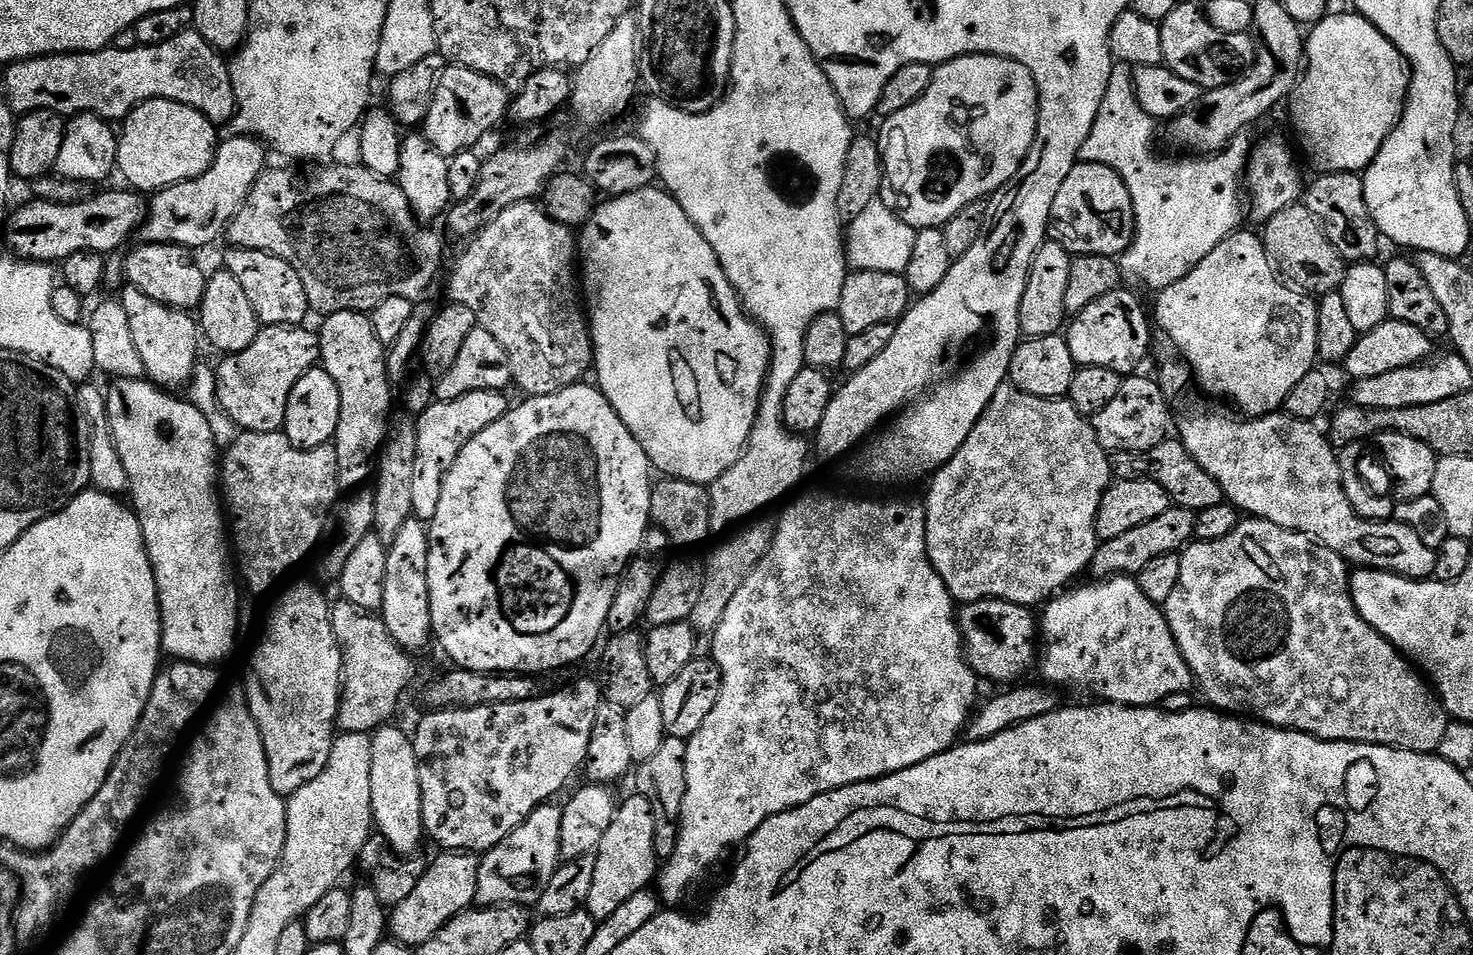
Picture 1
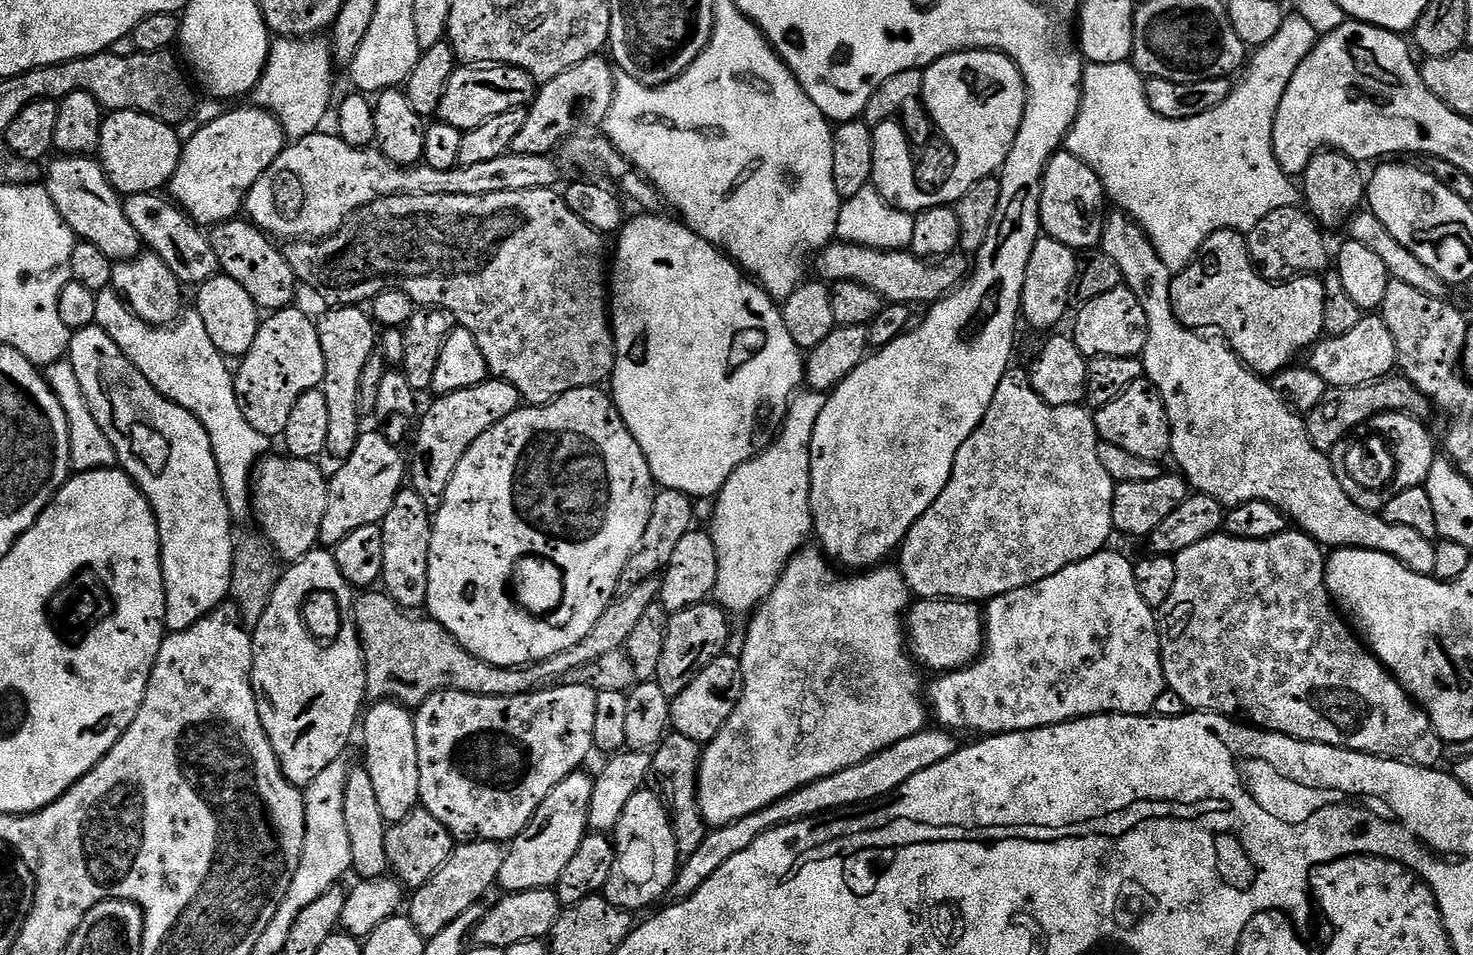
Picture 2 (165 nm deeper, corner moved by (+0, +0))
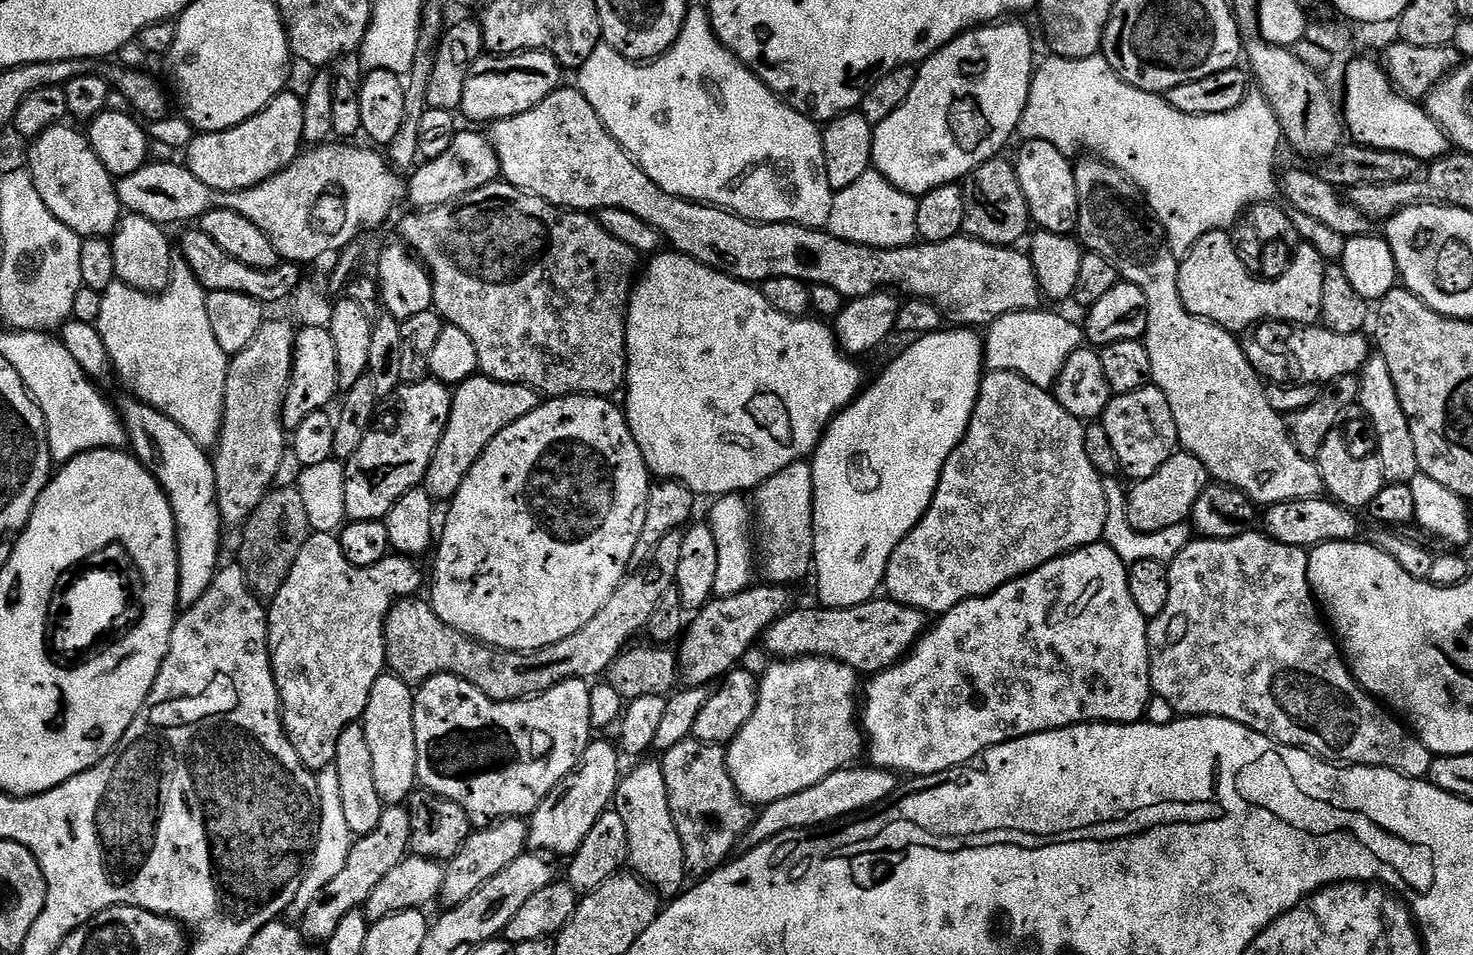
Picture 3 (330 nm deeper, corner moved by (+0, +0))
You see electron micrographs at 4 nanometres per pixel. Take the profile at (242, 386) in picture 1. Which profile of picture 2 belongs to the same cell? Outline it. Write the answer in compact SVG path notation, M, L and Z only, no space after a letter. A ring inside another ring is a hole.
M298 307L281 308L271 313L267 318L261 319L260 329L254 338L254 346L239 361L240 369L234 372L238 406L242 406L242 414L246 414L246 422L258 430L258 434L269 438L283 437L286 422L290 422L290 414L294 410L298 398L302 394L317 391L323 385L326 374L326 358L322 354L320 329L317 321L307 316Z

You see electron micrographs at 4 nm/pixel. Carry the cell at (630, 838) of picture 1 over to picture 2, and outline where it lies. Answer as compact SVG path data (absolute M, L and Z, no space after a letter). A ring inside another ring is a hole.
M641 790L626 802L626 810L622 810L622 818L618 818L614 843L614 870L610 870L602 895L614 906L633 914L639 914L651 904L659 905L659 900L671 893L682 860L680 851L676 849L671 815L659 794Z

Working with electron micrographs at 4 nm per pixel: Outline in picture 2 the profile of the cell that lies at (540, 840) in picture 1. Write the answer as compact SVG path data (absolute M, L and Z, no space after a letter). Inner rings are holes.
M583 771L574 772L562 781L546 798L546 802L538 806L532 821L511 841L498 881L505 893L552 888L558 878L562 878L562 870L566 870L570 858L574 858L574 853L589 831L588 811L593 777L584 775Z

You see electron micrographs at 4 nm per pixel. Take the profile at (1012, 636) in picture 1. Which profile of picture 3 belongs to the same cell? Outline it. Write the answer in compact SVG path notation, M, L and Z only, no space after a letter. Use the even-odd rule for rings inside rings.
M873 598L864 604L849 608L815 607L793 607L768 627L768 631L763 633L762 645L764 644L765 650L772 658L796 660L800 656L826 656L830 660L850 666L857 674L875 674L893 668L898 661L909 655L930 627L929 613L920 612L917 608L887 598Z

